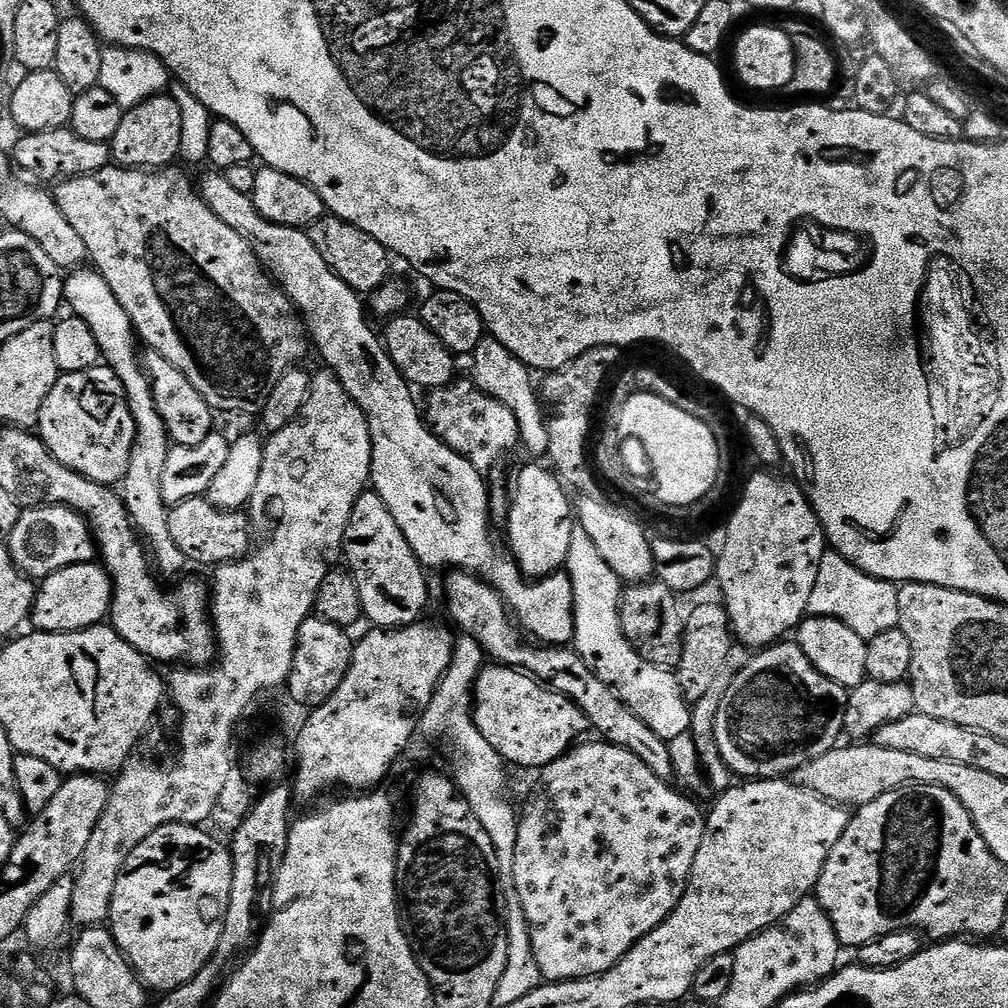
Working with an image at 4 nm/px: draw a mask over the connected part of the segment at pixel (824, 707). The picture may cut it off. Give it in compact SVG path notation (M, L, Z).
M777 642L757 651L726 690L714 718L722 762L745 781L791 777L808 761L837 747L848 693L849 689L812 667L795 642Z

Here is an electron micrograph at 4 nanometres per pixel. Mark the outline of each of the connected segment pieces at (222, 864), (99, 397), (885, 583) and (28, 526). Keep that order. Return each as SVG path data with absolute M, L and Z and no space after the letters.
M167 824L154 830L154 834L147 836L126 858L114 882L107 918L112 937L144 987L156 994L190 982L202 966L209 964L216 955L218 938L224 929L230 902L232 853L204 830L195 824Z
M107 366L63 373L42 402L38 435L48 453L62 466L99 484L119 485L136 437L122 382Z
M825 551L822 562L818 566L818 582L814 582L814 590L810 593L808 616L825 616L844 622L866 641L874 639L878 634L886 634L886 630L897 627L899 587L891 580L879 580L854 566L837 552Z
M61 504L21 511L14 530L6 538L6 547L13 564L29 578L43 578L66 566L89 563L94 556L94 541L87 521Z

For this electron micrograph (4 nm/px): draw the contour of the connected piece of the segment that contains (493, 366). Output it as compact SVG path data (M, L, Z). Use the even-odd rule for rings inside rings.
M486 338L479 344L475 352L471 353L471 360L471 379L487 396L494 398L502 406L506 406L506 410L510 410L510 414L514 414L520 431L520 444L532 455L529 457L547 457L549 446L548 421L538 395L537 385L535 383L532 385L533 373L528 365L523 364L513 352L506 350L506 346L502 346L502 342L491 338Z

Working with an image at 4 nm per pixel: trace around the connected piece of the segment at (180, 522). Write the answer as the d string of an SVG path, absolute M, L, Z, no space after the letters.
M195 496L168 509L170 538L182 550L185 561L219 566L248 555L250 551L250 525L243 511L223 512L213 507L204 496Z

